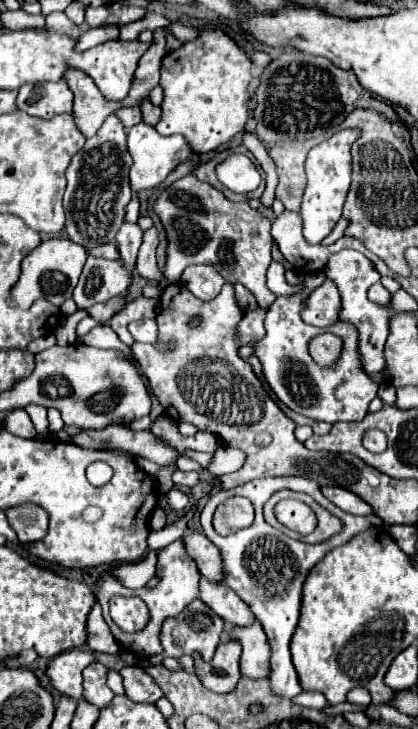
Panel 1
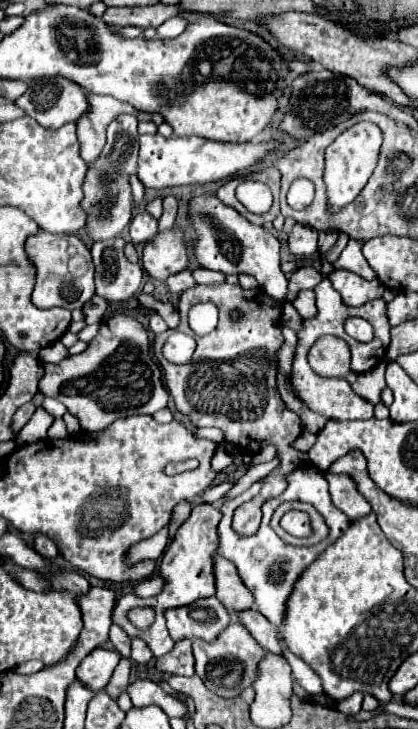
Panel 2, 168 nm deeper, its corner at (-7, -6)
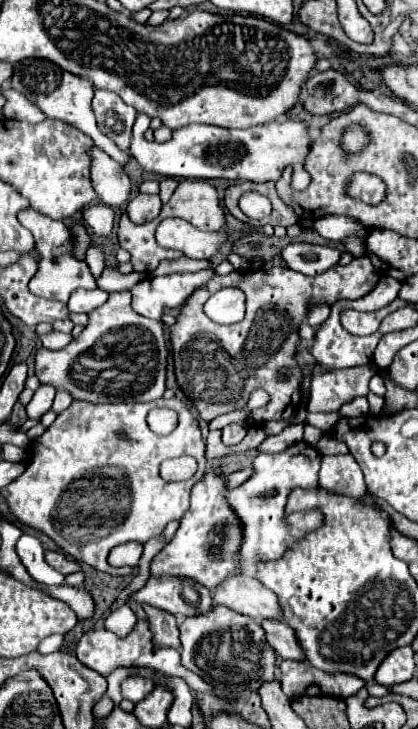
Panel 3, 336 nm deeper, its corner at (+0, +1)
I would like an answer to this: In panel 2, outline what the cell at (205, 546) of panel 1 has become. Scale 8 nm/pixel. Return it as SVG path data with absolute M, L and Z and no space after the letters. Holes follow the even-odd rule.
M224 557L214 559L216 569L216 597L230 613L254 609L252 591L242 583L238 569Z

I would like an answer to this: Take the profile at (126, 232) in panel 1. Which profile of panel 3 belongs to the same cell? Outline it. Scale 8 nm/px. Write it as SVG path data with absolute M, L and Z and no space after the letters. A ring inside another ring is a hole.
M137 194L129 204L127 204L127 216L135 222L135 224L145 224L151 222L161 210L161 200L159 196L145 196L145 194Z

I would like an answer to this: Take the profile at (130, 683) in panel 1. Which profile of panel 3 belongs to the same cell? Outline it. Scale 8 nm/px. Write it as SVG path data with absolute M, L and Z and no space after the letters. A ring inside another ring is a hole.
M133 676L133 678L127 678L123 684L121 684L121 694L123 698L131 700L133 704L141 702L145 696L149 696L149 692L153 692L155 684L147 678L139 678L139 676Z

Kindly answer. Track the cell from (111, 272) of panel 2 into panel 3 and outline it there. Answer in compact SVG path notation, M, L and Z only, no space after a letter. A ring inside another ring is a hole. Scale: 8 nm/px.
M93 204L89 210L85 210L85 222L91 226L91 232L95 232L99 238L107 238L113 230L113 218L115 212L113 208L105 204Z

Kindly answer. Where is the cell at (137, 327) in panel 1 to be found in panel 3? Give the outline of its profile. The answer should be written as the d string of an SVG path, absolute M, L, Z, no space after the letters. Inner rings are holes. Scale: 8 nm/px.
M199 270L195 274L149 276L131 288L133 310L145 318L161 320L165 308L179 308L189 294L213 278L215 270Z

